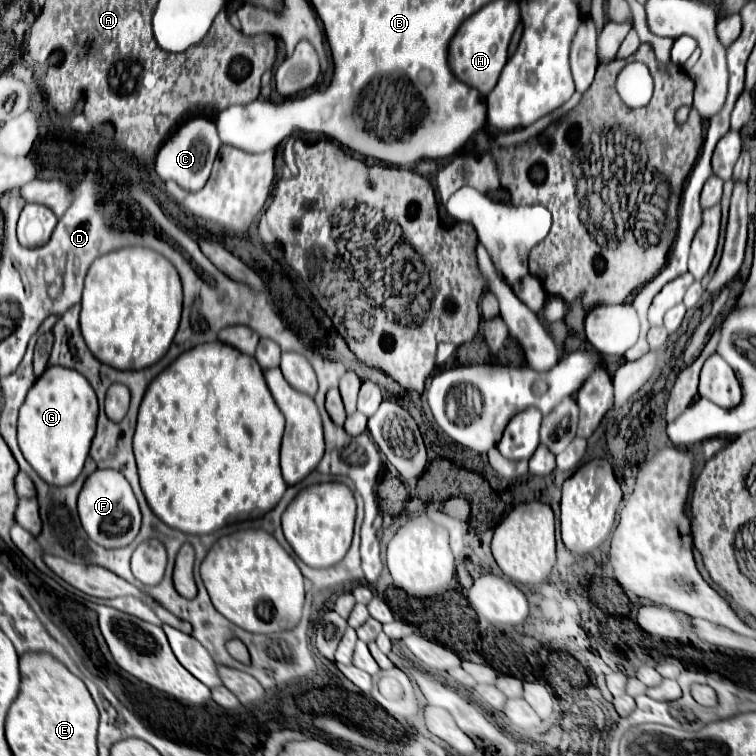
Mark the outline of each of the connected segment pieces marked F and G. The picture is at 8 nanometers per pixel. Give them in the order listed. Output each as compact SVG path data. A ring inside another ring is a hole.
M95 470L79 494L79 518L87 536L103 548L123 548L135 540L141 526L141 512L135 494L117 470Z
M49 366L33 384L19 410L19 448L33 470L51 486L71 484L83 470L97 424L97 396L77 370Z

